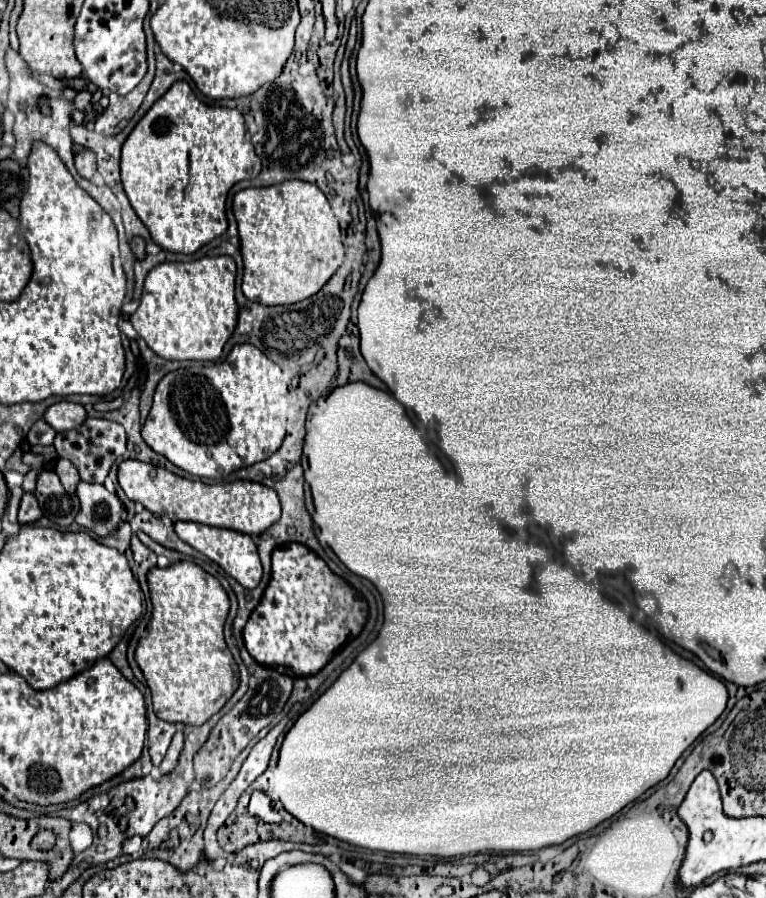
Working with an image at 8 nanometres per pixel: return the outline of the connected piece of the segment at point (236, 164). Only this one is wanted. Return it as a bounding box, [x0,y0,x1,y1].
[121,81,261,255]

